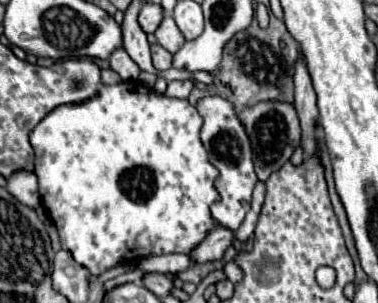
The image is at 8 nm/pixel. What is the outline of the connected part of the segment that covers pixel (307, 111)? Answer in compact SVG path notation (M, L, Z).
M299 56L295 62L295 74L293 74L293 84L295 84L295 108L301 120L301 128L303 128L303 138L301 138L301 146L305 148L305 156L315 154L315 122L317 122L317 94L311 86L311 78L305 66L305 60Z

